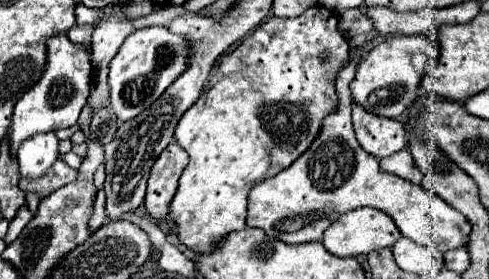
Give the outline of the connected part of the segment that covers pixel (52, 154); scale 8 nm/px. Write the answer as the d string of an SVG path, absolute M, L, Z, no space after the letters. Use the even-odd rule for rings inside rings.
M54 133L48 135L32 135L26 139L18 151L18 165L22 179L40 179L48 173L48 169L58 159L58 137Z

